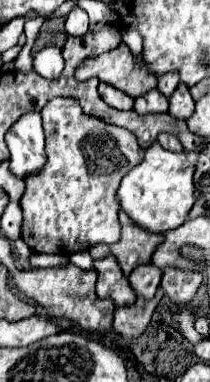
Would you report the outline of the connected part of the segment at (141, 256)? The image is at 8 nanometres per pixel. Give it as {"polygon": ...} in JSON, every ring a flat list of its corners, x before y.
{"polygon":[[120,211,122,239,114,245,94,245,90,247,92,259,102,259,106,255,114,255,128,277,130,271,142,263,150,263,154,249,162,243,162,235,148,233,140,225,136,225,124,211]]}

